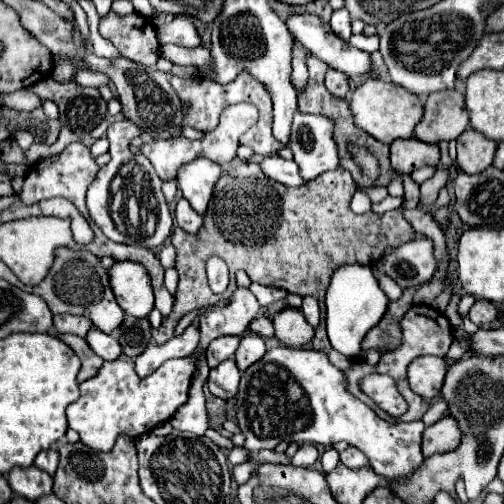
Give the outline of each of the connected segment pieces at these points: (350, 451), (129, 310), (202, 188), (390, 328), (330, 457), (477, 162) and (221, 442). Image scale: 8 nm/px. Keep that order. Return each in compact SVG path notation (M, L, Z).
M348 446L346 450L342 450L340 452L340 462L344 464L344 466L348 466L348 468L366 468L366 466L370 466L370 462L368 462L368 456L362 452L362 450L358 450L358 448L354 448L354 446Z
M114 262L112 268L108 268L108 278L116 302L126 314L134 318L146 318L150 314L154 308L154 296L148 272L142 264Z
M196 158L178 172L178 188L200 216L206 214L208 202L212 198L220 174L220 166L206 158Z
M408 288L404 290L404 296L396 302L390 302L388 312L382 316L382 320L364 336L362 340L362 350L368 348L396 348L396 344L400 344L400 320L402 314L412 306L412 296L414 296L416 288Z
M330 448L320 457L323 471L325 473L330 472L337 466L337 456L335 455L338 455L337 451L333 448Z
M470 128L458 136L456 148L458 148L458 166L462 168L462 172L476 174L492 164L496 142Z
M208 428L205 436L210 438L218 446L226 448L228 450L231 450L235 447L231 439L223 437L214 429Z

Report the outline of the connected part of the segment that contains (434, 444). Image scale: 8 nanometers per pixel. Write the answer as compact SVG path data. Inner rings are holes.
M444 416L436 424L428 426L422 434L422 454L428 458L432 454L442 454L456 450L460 444L460 430L452 416Z

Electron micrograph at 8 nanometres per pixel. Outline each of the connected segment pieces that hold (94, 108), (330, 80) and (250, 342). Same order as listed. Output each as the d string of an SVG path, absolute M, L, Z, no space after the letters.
M44 78L40 80L38 84L34 84L30 88L32 92L36 92L43 100L52 100L58 104L60 108L60 122L62 122L62 130L60 130L60 138L52 144L52 146L46 146L46 144L39 144L34 142L32 146L26 151L26 159L31 165L36 164L46 158L46 156L54 156L54 154L60 154L70 142L78 142L78 140L84 140L100 122L102 118L106 116L106 100L102 100L98 88L82 88L78 84L62 84L62 82L56 82L54 78Z
M328 70L326 72L326 80L324 80L324 84L326 84L326 88L328 88L328 92L332 92L334 96L338 96L338 98L344 98L346 94L348 94L348 78L342 74L342 72L336 72L336 70Z
M244 334L240 338L240 346L238 346L236 354L234 354L238 370L244 372L248 366L258 362L264 356L264 352L266 352L266 346L264 346L264 340L260 340L260 336Z

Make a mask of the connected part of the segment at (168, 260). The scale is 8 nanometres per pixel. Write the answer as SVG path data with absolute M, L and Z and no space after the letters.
M166 242L158 258L160 258L160 262L164 264L164 268L174 268L174 260L176 260L176 250L174 250L174 246L172 246L170 242Z

